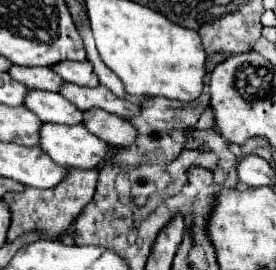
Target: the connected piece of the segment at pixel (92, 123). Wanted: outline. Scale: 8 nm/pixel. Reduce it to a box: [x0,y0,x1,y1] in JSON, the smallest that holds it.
[84,109,138,149]

